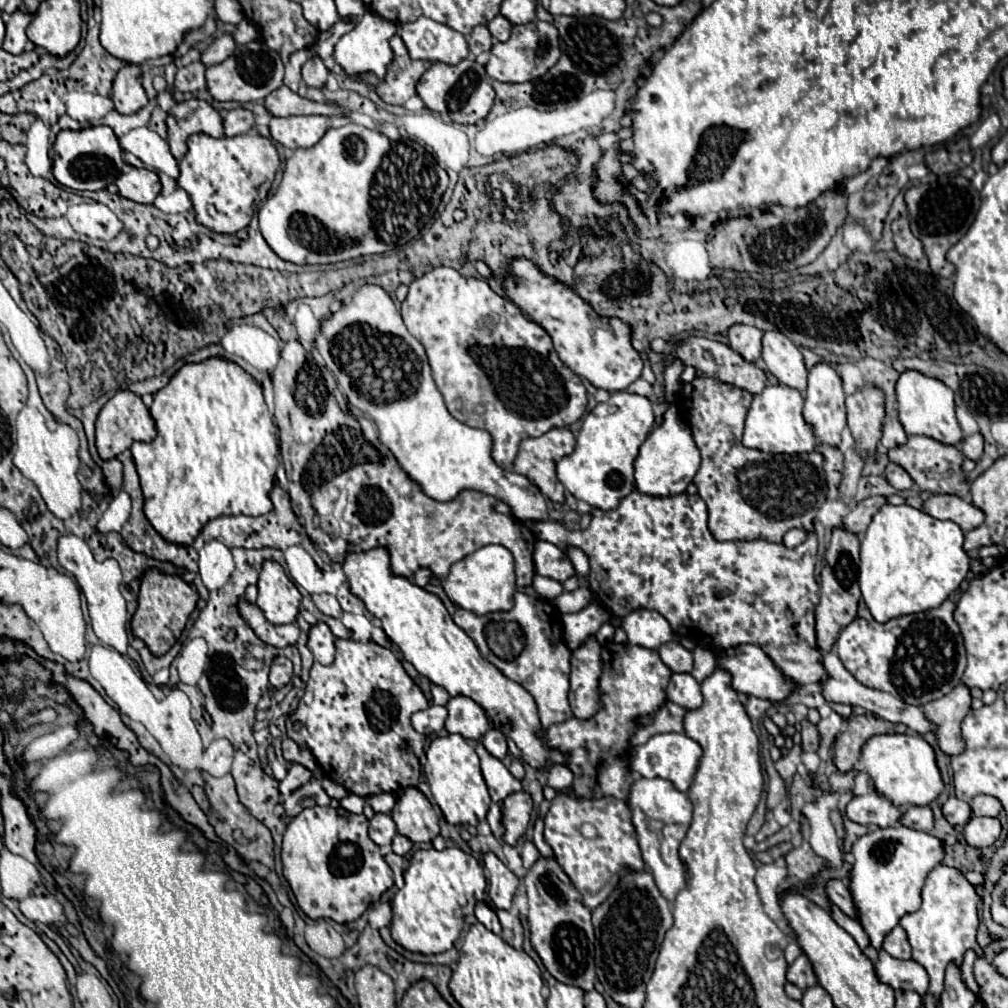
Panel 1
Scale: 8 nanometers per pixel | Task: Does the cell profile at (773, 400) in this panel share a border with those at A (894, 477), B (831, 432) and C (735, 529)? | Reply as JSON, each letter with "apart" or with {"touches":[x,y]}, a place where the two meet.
{"A":"apart","B":{"touches":[806,421]},"C":{"touches":[761,450]}}

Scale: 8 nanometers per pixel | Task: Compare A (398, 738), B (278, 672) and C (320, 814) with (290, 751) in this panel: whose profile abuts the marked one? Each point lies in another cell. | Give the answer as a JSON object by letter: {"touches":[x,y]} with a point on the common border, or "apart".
{"A":{"touches":[306,750]},"B":"apart","C":"apart"}

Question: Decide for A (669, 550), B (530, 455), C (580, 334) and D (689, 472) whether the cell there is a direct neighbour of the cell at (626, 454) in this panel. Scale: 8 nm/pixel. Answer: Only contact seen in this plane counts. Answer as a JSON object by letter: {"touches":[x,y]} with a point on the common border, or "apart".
{"A":{"touches":[613,508]},"B":{"touches":[562,458]},"C":{"touches":[619,390]},"D":{"touches":[638,455]}}

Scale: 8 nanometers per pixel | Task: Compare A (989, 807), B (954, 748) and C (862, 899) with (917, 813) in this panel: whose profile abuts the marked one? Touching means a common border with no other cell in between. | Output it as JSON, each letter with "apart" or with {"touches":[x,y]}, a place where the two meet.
{"A":"apart","B":"apart","C":{"touches":[912,828]}}

